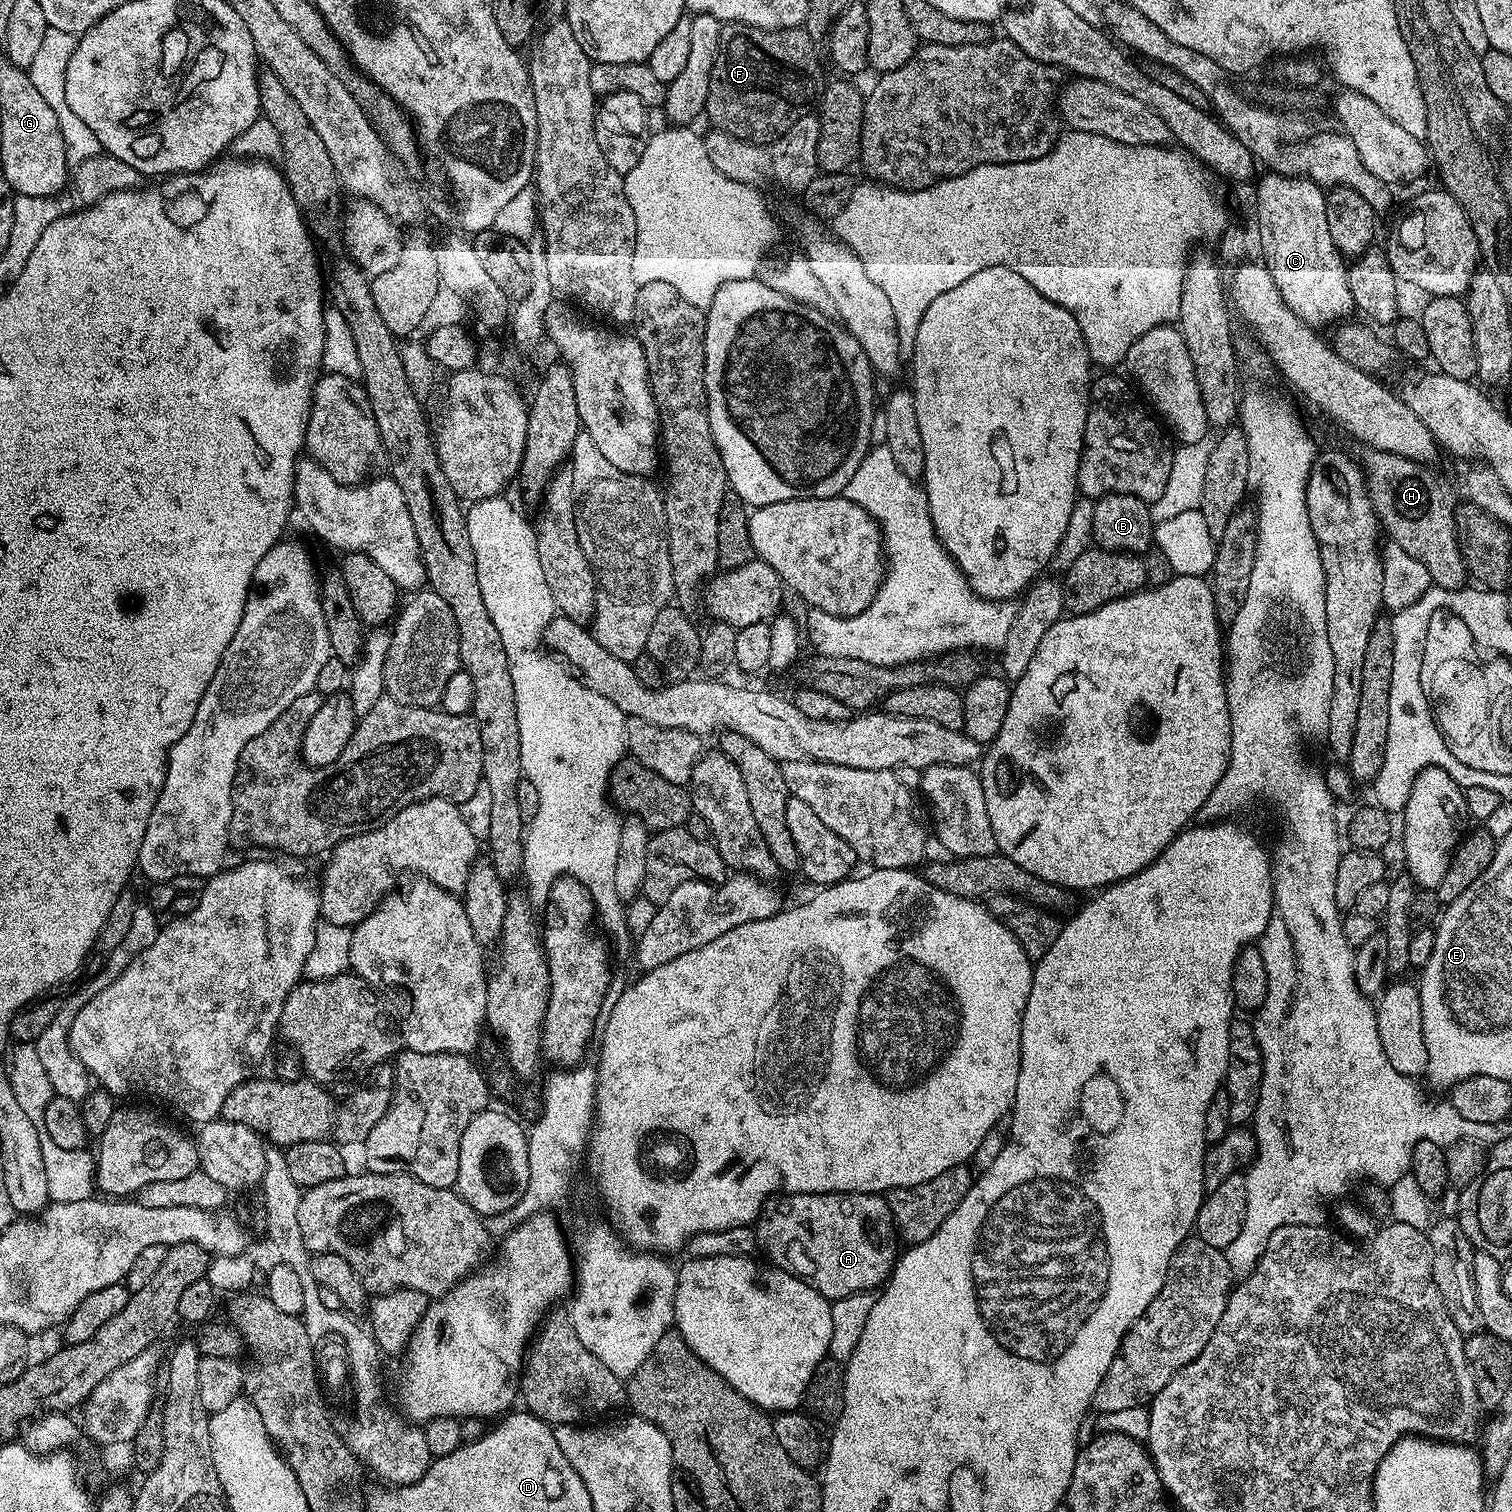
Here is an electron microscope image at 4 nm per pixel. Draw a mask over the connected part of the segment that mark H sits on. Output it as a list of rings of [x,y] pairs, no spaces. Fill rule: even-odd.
[[[1368,450],[1365,453],[1364,460],[1362,459],[1364,481],[1368,483],[1368,497],[1380,520],[1383,535],[1391,543],[1402,546],[1402,550],[1406,550],[1406,554],[1410,554],[1410,558],[1418,558],[1418,562],[1422,562],[1422,566],[1426,566],[1435,587],[1445,593],[1465,587],[1469,583],[1470,577],[1456,537],[1457,505],[1452,504],[1452,496],[1444,489],[1443,482],[1419,460],[1402,458],[1393,452]]]

